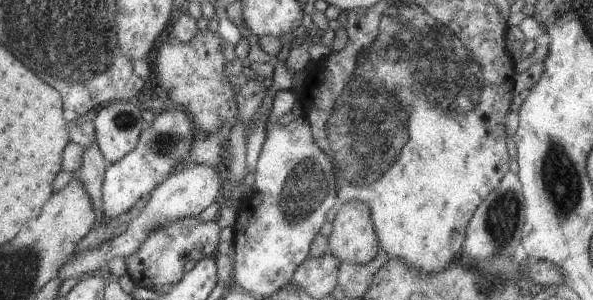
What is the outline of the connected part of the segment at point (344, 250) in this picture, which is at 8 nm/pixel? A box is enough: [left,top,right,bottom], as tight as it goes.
[329,199,379,265]

